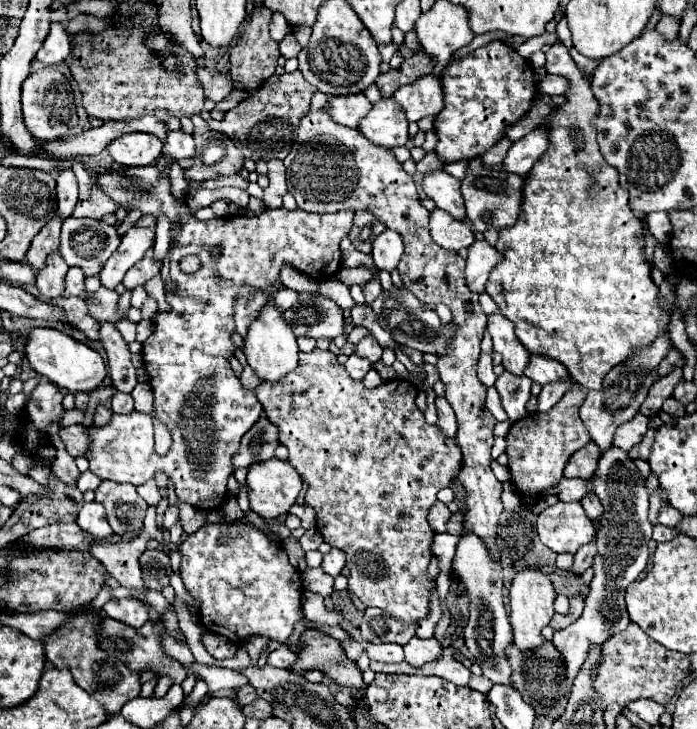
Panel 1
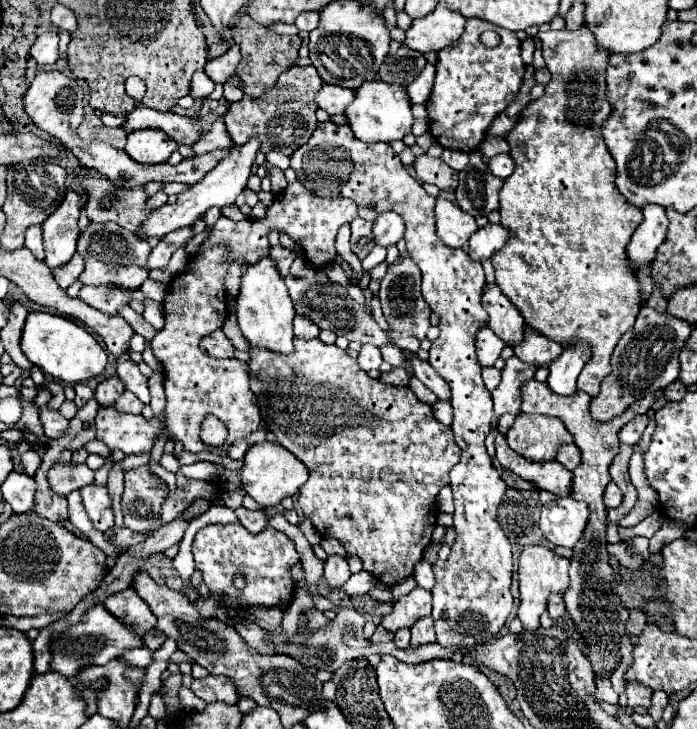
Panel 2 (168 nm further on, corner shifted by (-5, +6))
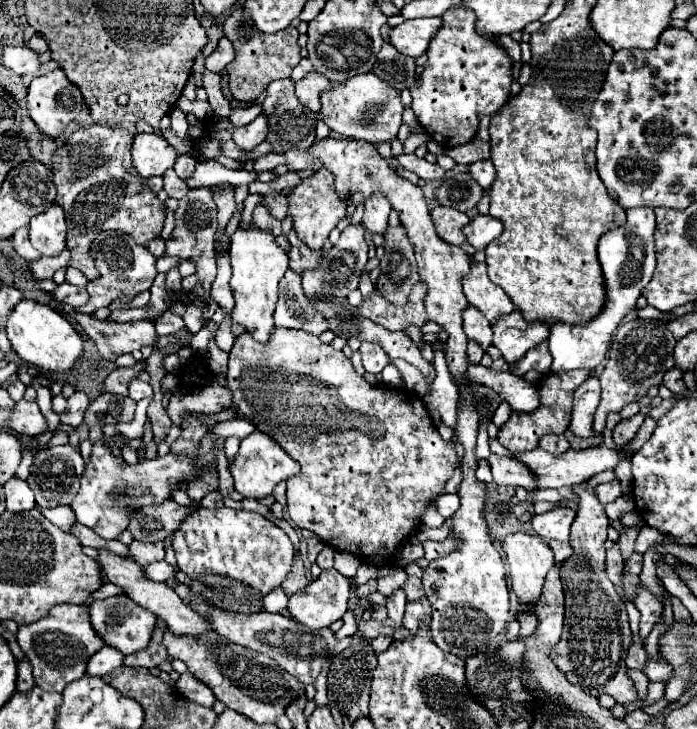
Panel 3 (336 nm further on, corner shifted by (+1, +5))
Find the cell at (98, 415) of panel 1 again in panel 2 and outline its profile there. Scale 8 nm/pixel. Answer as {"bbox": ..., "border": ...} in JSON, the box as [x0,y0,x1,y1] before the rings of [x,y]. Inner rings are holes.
{"bbox":[95,377,125,407],"border":[[[111,377],[111,379],[103,381],[103,383],[95,389],[95,399],[99,401],[101,407],[111,407],[111,405],[121,397],[123,391],[125,391],[123,383],[119,383],[117,377]]]}

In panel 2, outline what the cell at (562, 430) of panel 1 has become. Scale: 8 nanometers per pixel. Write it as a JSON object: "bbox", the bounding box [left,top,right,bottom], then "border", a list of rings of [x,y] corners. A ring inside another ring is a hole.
{"bbox":[505,413,573,463],"border":[[[527,413],[515,417],[515,423],[505,437],[509,447],[531,463],[555,461],[559,447],[573,443],[573,435],[561,419]]]}

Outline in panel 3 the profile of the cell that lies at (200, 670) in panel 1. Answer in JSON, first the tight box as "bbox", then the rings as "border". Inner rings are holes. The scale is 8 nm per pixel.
{"bbox":[87,646,125,676],"border":[[[103,646],[101,650],[97,650],[93,656],[91,656],[91,660],[89,660],[89,664],[87,664],[87,676],[105,676],[105,674],[109,674],[111,670],[115,670],[117,666],[121,666],[123,664],[123,658],[125,656],[121,656],[121,652],[115,652],[115,648],[111,650],[111,648],[107,648],[107,646]]]}

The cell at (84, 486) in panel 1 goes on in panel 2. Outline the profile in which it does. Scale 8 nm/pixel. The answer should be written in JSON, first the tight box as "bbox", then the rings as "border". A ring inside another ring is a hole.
{"bbox":[47,461,95,497],"border":[[[69,461],[69,463],[53,465],[53,469],[49,469],[47,475],[49,475],[49,483],[55,489],[55,493],[67,497],[71,491],[91,485],[95,473],[87,465],[73,465]]]}

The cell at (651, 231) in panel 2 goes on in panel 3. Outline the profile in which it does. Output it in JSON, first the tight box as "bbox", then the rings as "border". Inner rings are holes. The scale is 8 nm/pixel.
{"bbox":[549,208,657,372],"border":[[[629,208],[627,222],[601,236],[601,242],[597,244],[597,252],[603,272],[603,286],[605,286],[603,310],[595,318],[583,324],[565,324],[565,322],[551,324],[549,328],[551,330],[549,350],[553,356],[551,372],[567,372],[575,368],[595,370],[605,360],[615,328],[635,308],[637,298],[641,296],[643,288],[649,284],[655,272],[657,252],[655,252],[653,234],[655,234],[653,208]]]}

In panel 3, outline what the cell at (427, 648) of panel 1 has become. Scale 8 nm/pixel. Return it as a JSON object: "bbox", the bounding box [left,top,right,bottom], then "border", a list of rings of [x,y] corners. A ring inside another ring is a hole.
{"bbox":[403,596,431,632],"border":[[[425,596],[421,600],[417,600],[417,602],[407,602],[405,616],[403,616],[403,626],[409,632],[415,632],[419,622],[427,620],[429,616],[431,616],[431,604],[429,604],[429,600]]]}

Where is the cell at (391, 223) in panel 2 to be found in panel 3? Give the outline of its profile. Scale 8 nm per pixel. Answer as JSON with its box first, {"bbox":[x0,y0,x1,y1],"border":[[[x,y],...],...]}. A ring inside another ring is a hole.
{"bbox":[363,192,391,234],"border":[[[373,192],[373,196],[369,196],[369,198],[365,200],[363,226],[365,226],[371,234],[383,234],[385,228],[387,228],[389,212],[391,212],[389,200],[387,200],[381,192]]]}

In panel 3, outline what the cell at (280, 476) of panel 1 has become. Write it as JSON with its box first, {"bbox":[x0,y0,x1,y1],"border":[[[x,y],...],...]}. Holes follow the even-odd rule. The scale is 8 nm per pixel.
{"bbox":[229,430,299,498],"border":[[[255,430],[253,434],[249,434],[247,438],[241,440],[239,452],[229,464],[229,472],[235,480],[235,490],[241,492],[245,498],[265,498],[265,496],[269,496],[281,480],[295,476],[297,468],[299,468],[299,464],[283,448],[279,448],[273,438],[265,436],[259,430]]]}

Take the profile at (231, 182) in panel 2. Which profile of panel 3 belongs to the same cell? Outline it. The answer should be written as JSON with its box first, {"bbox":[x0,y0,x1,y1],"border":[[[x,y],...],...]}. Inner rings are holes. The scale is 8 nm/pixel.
{"bbox":[233,114,269,150],"border":[[[259,114],[251,124],[235,128],[233,140],[239,140],[241,150],[253,150],[257,144],[265,140],[267,132],[269,132],[269,120],[265,114]]]}

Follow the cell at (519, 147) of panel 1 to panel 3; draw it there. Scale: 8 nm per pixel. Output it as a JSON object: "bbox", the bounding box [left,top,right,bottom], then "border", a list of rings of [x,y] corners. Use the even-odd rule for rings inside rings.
{"bbox":[469,160,497,190],"border":[[[481,160],[481,162],[475,162],[475,164],[469,164],[469,174],[471,178],[485,190],[489,190],[489,186],[493,184],[497,172],[493,168],[493,164],[489,160]]]}

